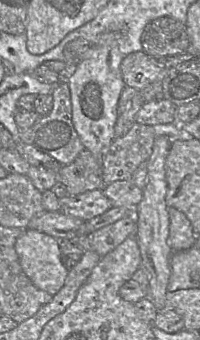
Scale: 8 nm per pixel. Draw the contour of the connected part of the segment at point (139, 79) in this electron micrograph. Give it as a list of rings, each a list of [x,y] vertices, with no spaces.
[[[143,50],[126,55],[121,62],[121,72],[125,85],[137,90],[143,90],[156,80],[162,82],[163,69],[164,67],[155,58],[146,54]]]

